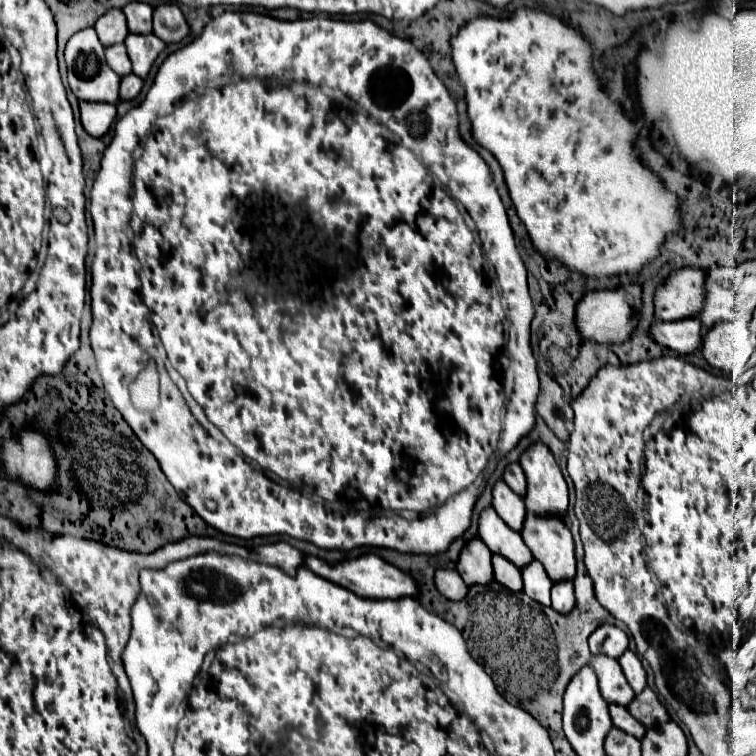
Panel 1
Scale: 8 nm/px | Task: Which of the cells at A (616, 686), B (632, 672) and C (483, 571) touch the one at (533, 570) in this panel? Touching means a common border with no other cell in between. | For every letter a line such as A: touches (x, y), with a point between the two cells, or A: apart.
A: apart
B: apart
C: apart

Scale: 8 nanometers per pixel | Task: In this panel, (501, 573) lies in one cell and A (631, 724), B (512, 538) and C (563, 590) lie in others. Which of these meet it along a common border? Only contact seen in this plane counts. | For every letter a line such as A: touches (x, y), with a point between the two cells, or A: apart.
A: apart
B: touches (507, 560)
C: apart

